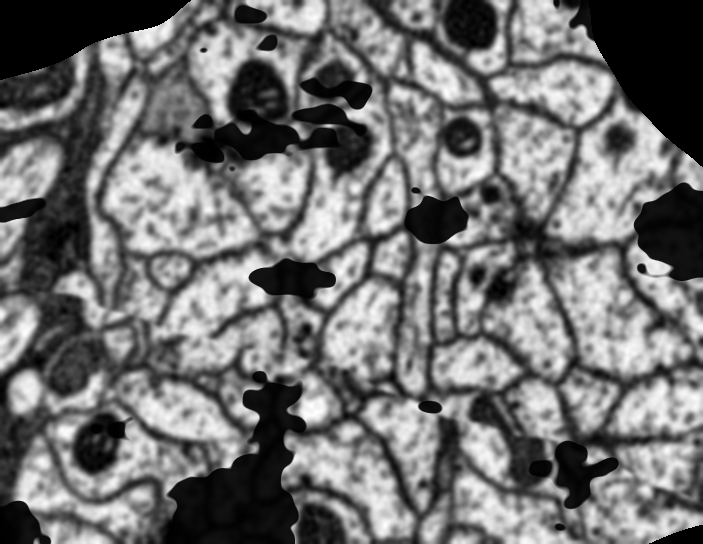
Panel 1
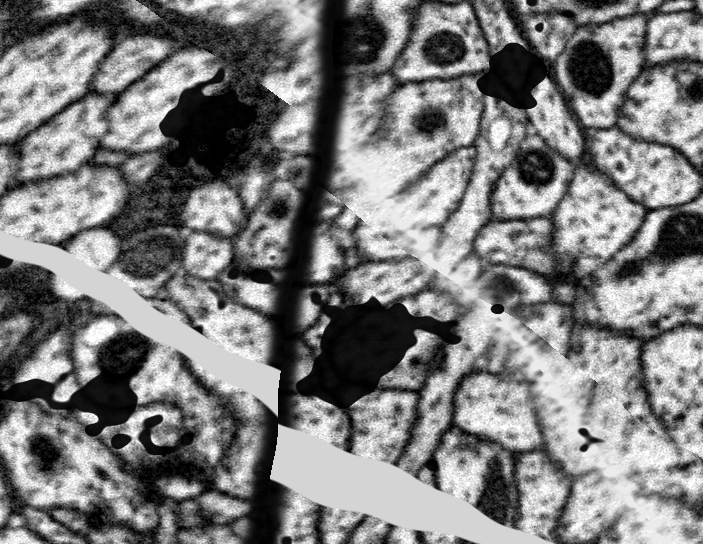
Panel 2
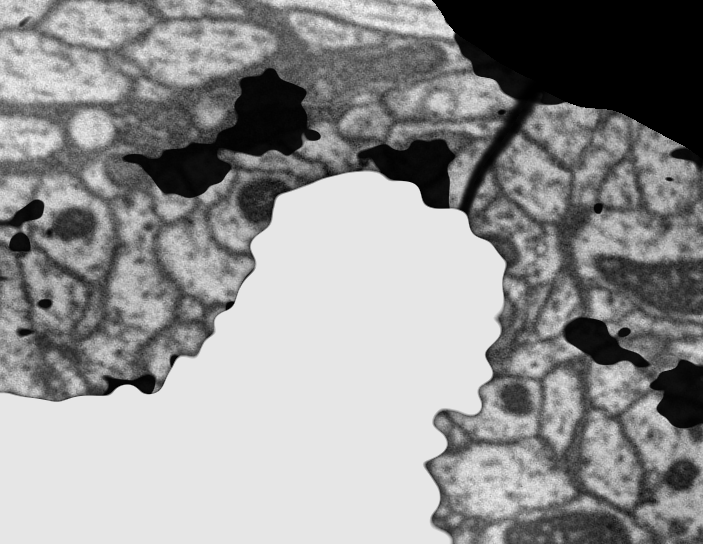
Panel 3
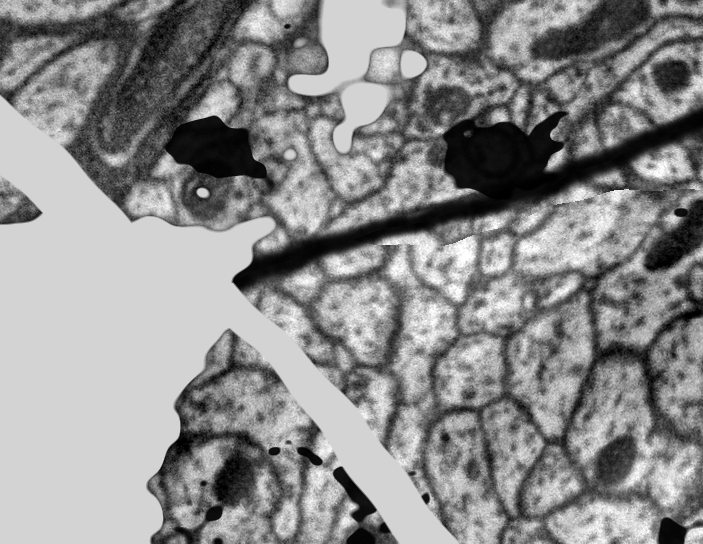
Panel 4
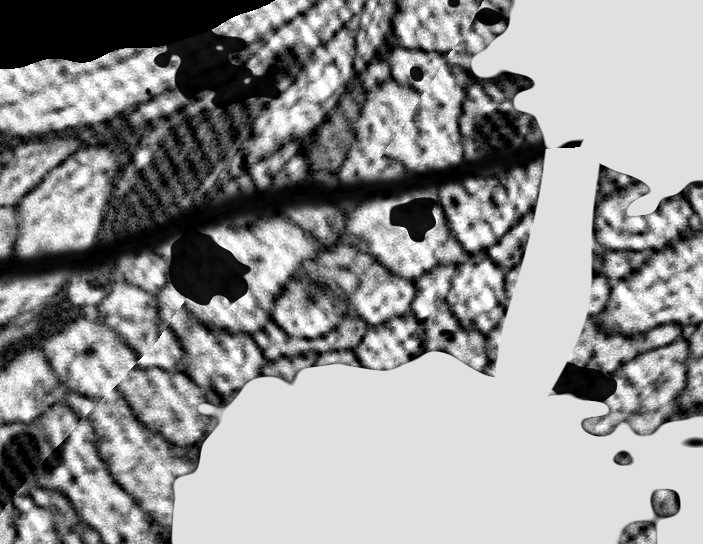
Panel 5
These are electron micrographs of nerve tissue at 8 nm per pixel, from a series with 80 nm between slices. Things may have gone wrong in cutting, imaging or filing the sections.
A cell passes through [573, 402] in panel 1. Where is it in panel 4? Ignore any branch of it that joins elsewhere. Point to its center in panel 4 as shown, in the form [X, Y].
[557, 480]

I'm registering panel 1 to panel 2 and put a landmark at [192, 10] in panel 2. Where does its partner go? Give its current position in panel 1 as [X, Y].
[21, 136]

